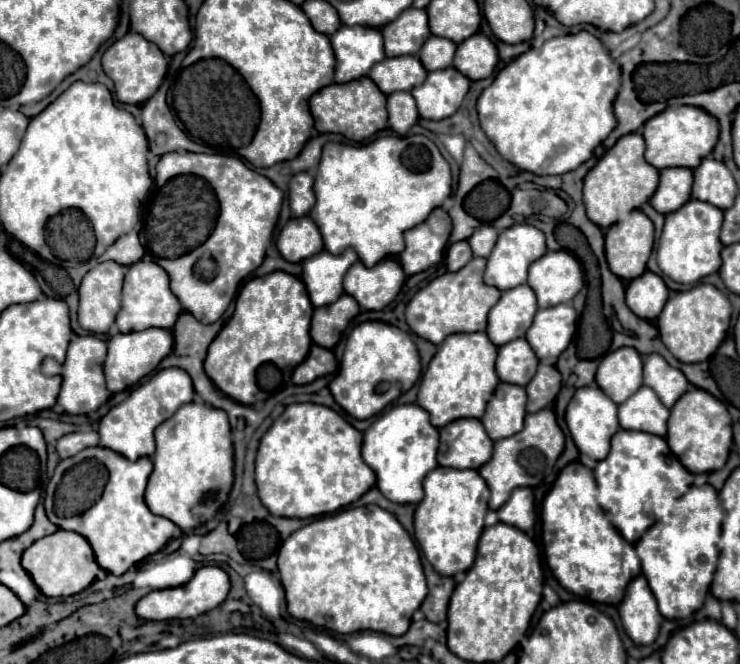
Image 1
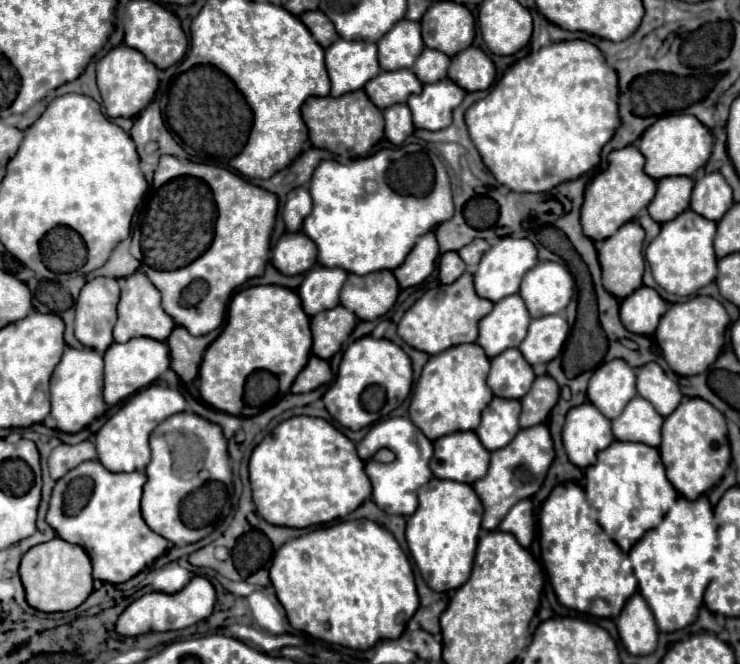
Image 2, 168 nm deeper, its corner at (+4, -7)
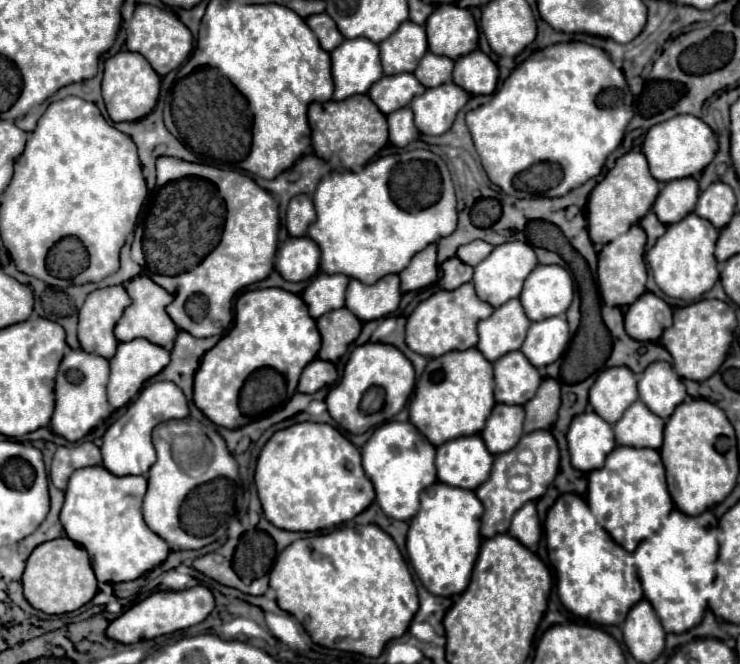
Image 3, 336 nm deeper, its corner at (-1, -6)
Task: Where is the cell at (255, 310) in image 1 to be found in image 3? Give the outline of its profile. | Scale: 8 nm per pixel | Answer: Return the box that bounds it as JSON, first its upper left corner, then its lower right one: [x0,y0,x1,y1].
[194,289,320,429]

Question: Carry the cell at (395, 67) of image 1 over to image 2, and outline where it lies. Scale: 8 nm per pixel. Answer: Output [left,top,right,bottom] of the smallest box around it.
[365,68,423,110]

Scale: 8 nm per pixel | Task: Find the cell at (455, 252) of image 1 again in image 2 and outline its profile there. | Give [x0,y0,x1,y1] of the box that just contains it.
[439,252,465,284]

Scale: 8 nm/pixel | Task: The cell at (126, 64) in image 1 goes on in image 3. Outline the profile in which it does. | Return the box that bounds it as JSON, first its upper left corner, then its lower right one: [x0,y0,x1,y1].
[102,49,160,123]

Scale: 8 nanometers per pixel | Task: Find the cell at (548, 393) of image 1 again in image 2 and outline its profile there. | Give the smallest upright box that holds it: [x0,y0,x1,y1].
[521,376,559,428]

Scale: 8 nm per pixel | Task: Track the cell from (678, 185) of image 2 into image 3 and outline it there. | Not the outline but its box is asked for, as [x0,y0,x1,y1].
[654,177,700,225]

